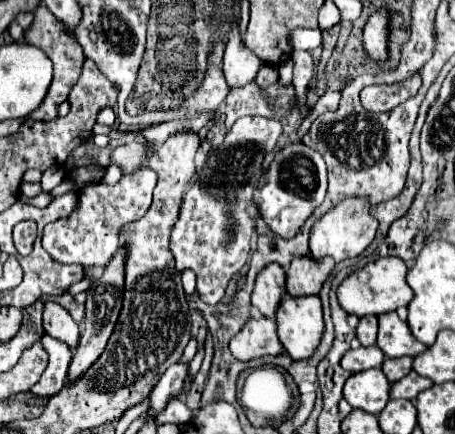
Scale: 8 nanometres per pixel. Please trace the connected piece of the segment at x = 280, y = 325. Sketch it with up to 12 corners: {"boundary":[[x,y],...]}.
{"boundary":[[283,295],[277,335],[291,359],[323,335],[317,295]]}

